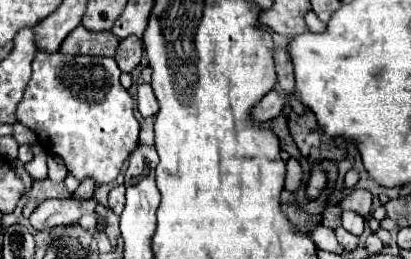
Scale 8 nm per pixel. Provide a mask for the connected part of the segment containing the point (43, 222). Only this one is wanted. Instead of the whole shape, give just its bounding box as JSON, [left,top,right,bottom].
[29,198,97,232]

